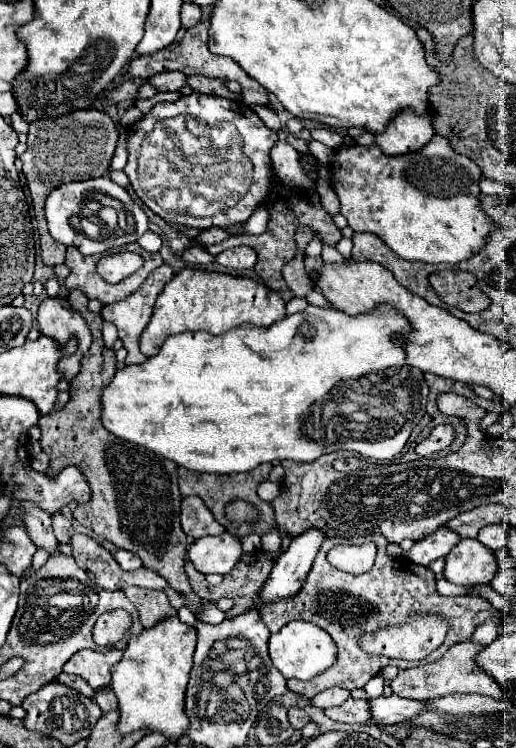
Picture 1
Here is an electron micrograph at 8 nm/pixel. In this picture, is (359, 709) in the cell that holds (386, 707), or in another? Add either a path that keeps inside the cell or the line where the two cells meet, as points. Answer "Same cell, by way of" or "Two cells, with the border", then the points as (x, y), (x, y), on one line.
Two cells, with the border (369, 700), (369, 702), (371, 703), (371, 712), (374, 714), (376, 723)

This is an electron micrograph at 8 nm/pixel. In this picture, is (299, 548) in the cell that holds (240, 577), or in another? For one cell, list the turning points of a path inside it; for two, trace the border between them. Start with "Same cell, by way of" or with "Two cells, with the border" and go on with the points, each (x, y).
Two cells, with the border (257, 607), (256, 603), (260, 599), (264, 585), (267, 583), (272, 569), (275, 567), (277, 560), (282, 556), (282, 553)

